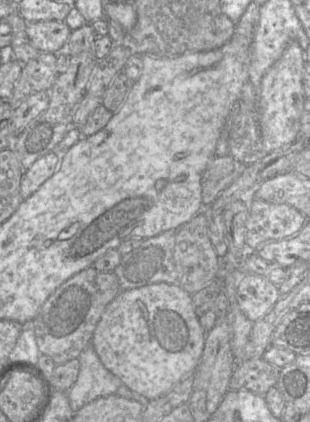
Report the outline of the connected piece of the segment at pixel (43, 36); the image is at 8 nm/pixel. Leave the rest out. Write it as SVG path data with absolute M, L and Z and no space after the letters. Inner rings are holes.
M26 21L28 41L40 52L57 52L66 43L71 32L64 21Z

